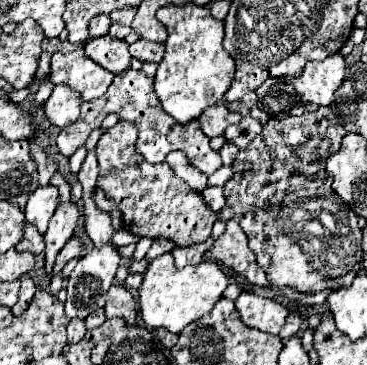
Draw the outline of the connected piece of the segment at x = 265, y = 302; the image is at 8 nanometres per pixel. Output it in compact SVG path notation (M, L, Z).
M241 292L235 300L241 322L249 328L257 328L267 334L279 334L289 310L271 298L263 298L253 292Z

